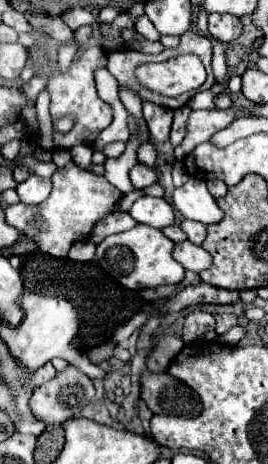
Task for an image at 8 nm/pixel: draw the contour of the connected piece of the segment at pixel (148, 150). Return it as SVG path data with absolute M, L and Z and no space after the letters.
M145 142L145 144L139 146L139 150L137 150L137 160L139 160L141 164L153 166L153 164L155 164L155 158L157 158L157 148L155 148L153 142Z

